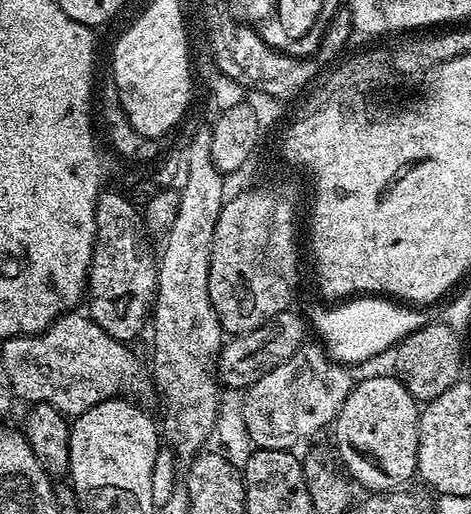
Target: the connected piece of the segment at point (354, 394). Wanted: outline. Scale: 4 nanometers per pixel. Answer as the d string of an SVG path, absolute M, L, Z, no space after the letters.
M392 374L372 376L357 381L344 406L337 416L332 433L336 438L336 446L340 454L339 461L347 475L357 482L377 492L395 491L403 487L411 477L414 478L418 467L419 446L419 411L417 400L408 393L407 388Z

